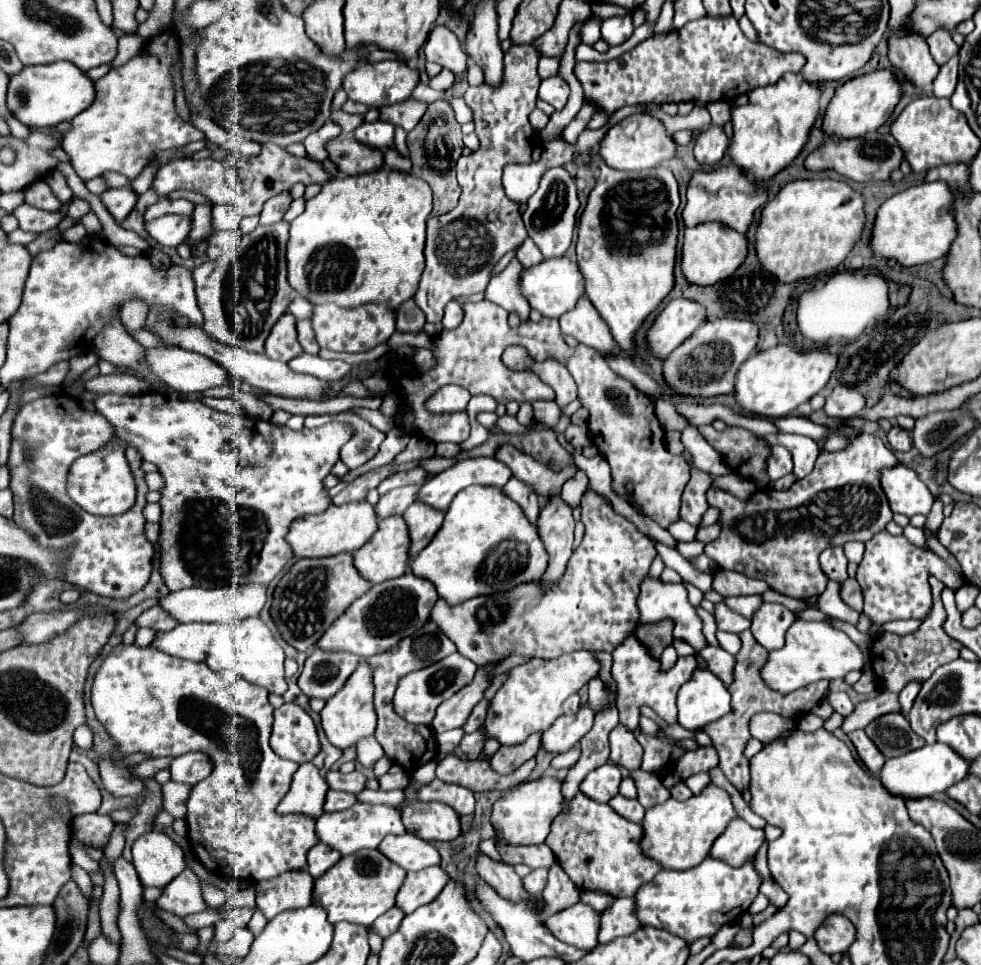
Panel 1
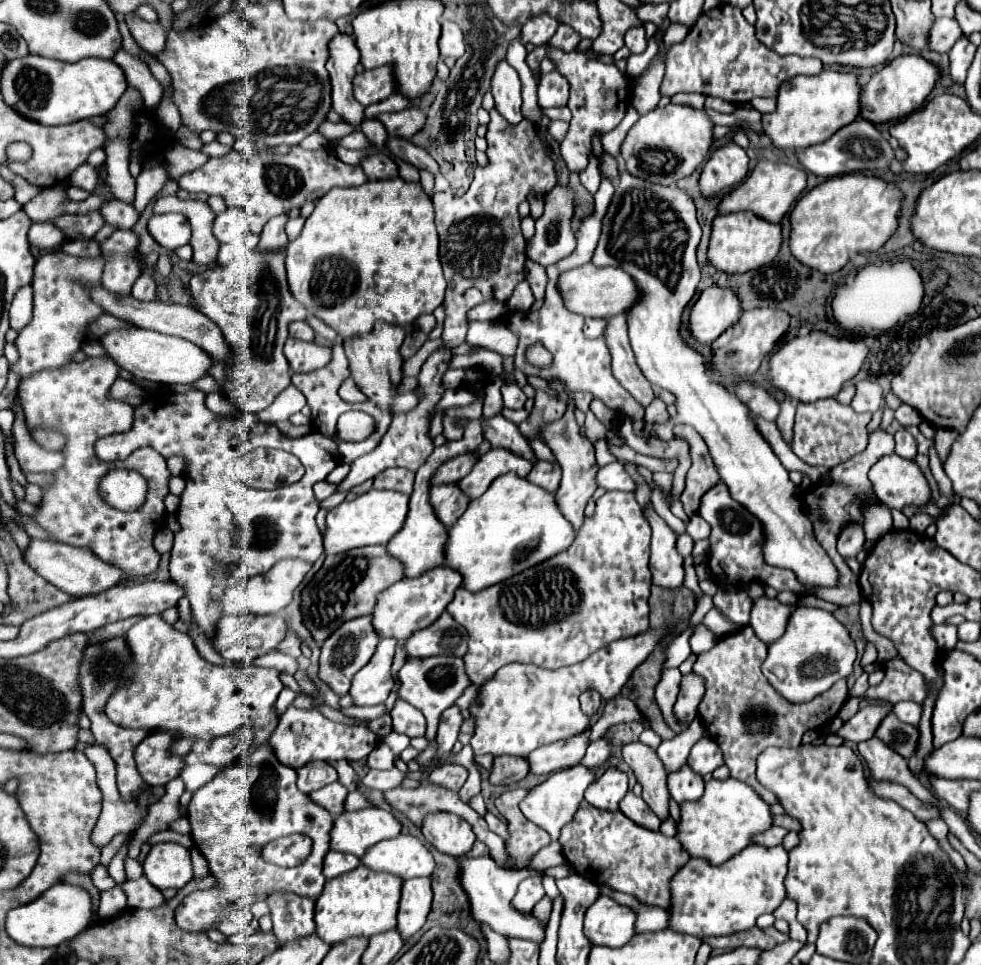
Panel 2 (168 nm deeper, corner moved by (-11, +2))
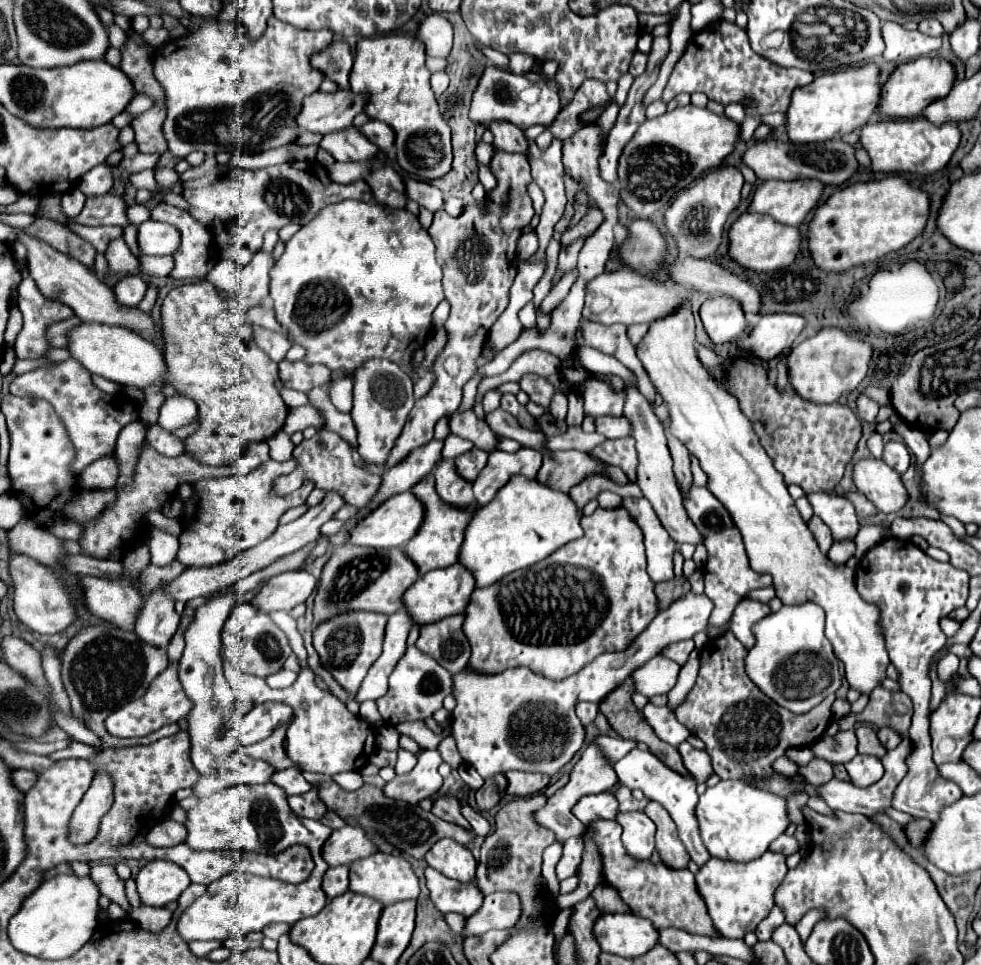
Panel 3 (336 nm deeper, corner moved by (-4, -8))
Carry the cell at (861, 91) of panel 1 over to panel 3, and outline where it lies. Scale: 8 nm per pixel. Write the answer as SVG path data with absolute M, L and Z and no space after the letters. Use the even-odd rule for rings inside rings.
M917 58L913 62L905 62L899 64L887 78L887 82L881 86L881 100L877 104L877 112L875 114L883 114L885 118L897 120L897 118L917 118L923 114L923 110L949 94L949 90L953 88L955 82L955 72L953 66L947 60L941 58Z

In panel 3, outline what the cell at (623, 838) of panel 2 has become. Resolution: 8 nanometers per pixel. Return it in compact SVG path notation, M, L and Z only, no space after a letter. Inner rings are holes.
M595 820L587 824L591 830L591 840L597 844L603 864L603 880L617 890L621 900L631 908L635 916L647 918L655 928L681 928L691 934L717 936L713 930L711 918L707 914L705 902L697 894L695 878L689 868L669 868L661 862L653 864L651 860L637 860L629 856L621 844L621 826L615 820Z

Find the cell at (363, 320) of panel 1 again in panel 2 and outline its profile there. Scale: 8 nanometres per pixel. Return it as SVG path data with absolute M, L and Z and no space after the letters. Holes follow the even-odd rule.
M380 322L372 334L364 334L364 338L352 338L352 342L344 342L344 350L350 360L350 372L358 388L372 400L380 410L390 412L394 398L398 396L398 386L404 378L402 374L402 356L400 346L406 336L406 330L400 330L400 326L388 326L386 322Z

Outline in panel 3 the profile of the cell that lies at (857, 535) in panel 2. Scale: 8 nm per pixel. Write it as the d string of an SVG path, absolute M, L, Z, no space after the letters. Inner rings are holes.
M807 494L813 512L831 528L833 540L853 540L859 530L855 508L847 498L831 494Z

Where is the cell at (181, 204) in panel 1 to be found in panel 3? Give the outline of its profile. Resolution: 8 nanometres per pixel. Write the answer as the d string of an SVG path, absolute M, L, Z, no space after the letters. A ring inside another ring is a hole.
M165 202L157 204L153 210L151 210L151 218L153 220L159 220L159 222L167 222L167 224L173 224L179 232L181 232L181 246L179 250L173 254L175 258L175 268L171 272L173 278L177 280L187 280L187 278L199 278L203 280L207 276L207 272L217 264L219 256L217 256L217 250L215 250L215 244L213 244L213 234L209 228L205 228L203 224L199 224L189 212L185 210L179 210L175 206L169 206Z

